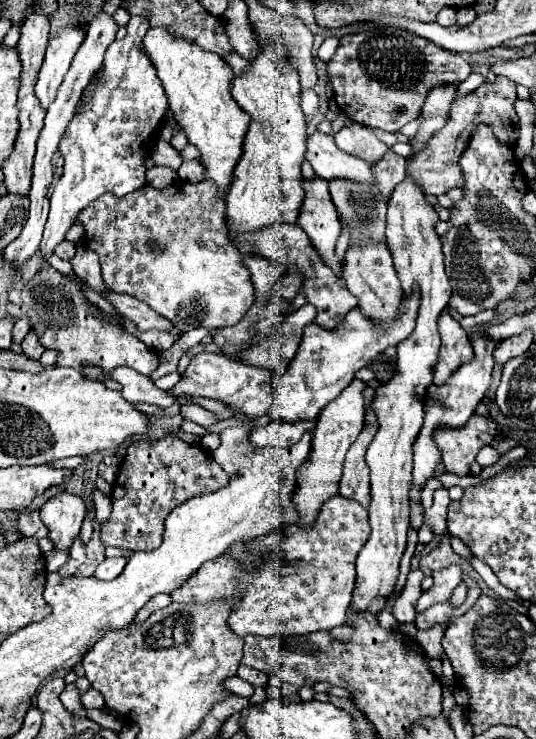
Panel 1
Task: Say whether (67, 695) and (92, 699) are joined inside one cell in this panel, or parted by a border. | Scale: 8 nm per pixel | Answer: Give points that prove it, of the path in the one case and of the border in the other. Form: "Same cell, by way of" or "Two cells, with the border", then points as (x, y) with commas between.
Two cells, with the border (87, 711), (84, 708), (82, 699), (83, 695), (91, 687)

